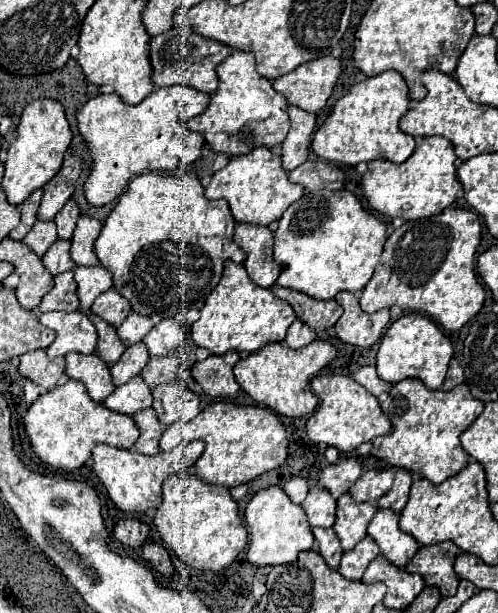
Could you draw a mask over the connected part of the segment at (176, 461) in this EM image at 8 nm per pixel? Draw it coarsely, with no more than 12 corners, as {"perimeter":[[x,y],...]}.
{"perimeter":[[204,442],[156,456],[98,444],[94,472],[128,514],[158,508],[164,480],[194,466]]}

